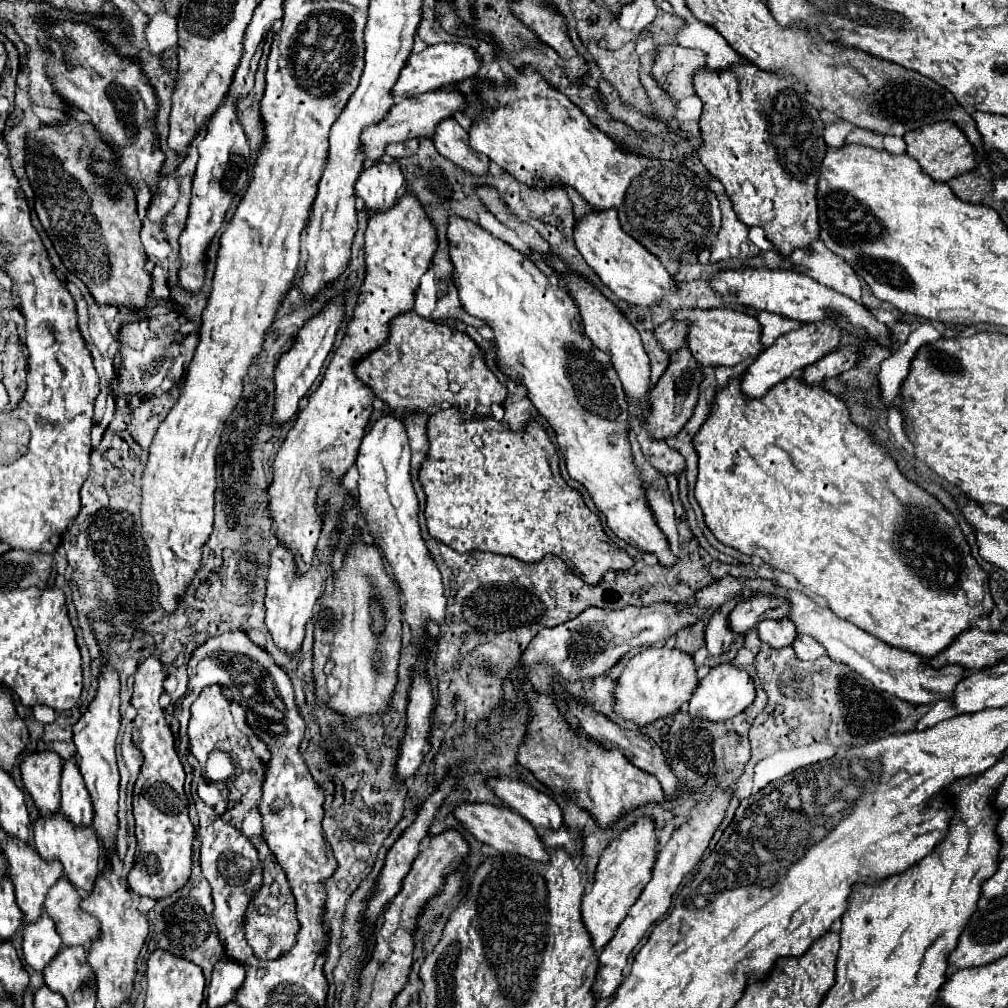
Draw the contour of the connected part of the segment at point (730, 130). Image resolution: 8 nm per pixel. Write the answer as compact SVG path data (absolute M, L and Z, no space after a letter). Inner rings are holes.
M747 60L725 70L699 68L693 74L693 84L703 102L699 120L703 144L697 154L703 166L725 186L737 218L747 226L761 226L767 240L773 242L785 258L795 248L809 248L811 242L819 238L817 182L827 144L823 140L825 124L819 118L819 110L807 102L805 84L793 76L759 70Z

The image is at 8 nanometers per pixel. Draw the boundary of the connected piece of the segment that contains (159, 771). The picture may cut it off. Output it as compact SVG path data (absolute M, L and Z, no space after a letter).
M149 656L137 666L133 684L131 704L137 710L135 730L137 748L143 754L143 766L133 788L133 814L135 814L135 836L137 852L135 866L131 868L127 880L133 892L149 898L167 898L177 892L189 880L193 868L193 824L189 820L189 802L183 792L185 772L175 752L175 738L169 724L165 722L163 708L159 706L159 696L163 694L163 664L161 660Z

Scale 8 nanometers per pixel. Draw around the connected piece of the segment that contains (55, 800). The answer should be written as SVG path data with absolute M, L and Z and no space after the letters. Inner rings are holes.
M53 750L33 752L21 762L23 784L43 816L57 814L61 808L61 772L63 760Z

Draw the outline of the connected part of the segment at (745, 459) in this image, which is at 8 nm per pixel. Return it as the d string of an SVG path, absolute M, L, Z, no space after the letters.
M735 378L731 380L727 390L717 390L715 400L713 400L713 410L707 422L701 426L699 434L695 436L695 450L699 454L699 476L697 476L697 486L695 486L695 498L703 510L707 528L715 534L719 542L747 556L759 556L771 568L789 572L791 576L797 578L799 584L807 588L807 592L825 598L827 606L837 616L851 620L865 632L873 634L875 638L895 648L909 650L927 660L941 654L945 648L953 644L957 636L971 630L975 618L983 618L991 614L991 610L995 608L995 602L989 592L987 572L969 554L971 552L969 544L965 542L965 536L961 528L957 526L955 518L941 506L939 500L935 500L925 490L921 490L917 484L901 476L897 464L887 454L887 450L877 446L863 428L851 422L845 402L841 402L837 396L827 392L823 386L809 386L809 384L803 384L799 378L787 378L775 384L775 388L771 388L767 396L757 398L757 400L747 400L741 394L739 384L741 384L741 378Z

